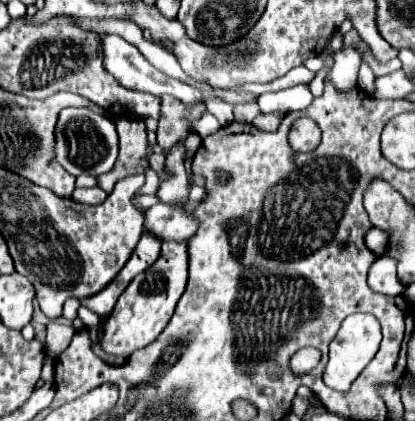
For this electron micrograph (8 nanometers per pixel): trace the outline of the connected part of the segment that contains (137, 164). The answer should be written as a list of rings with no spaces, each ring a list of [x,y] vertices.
[[[117,118],[115,122],[119,134],[119,158],[117,166],[109,174],[97,176],[97,186],[107,194],[113,190],[115,182],[137,172],[145,172],[147,162],[145,156],[151,154],[147,150],[147,128],[139,118]]]

